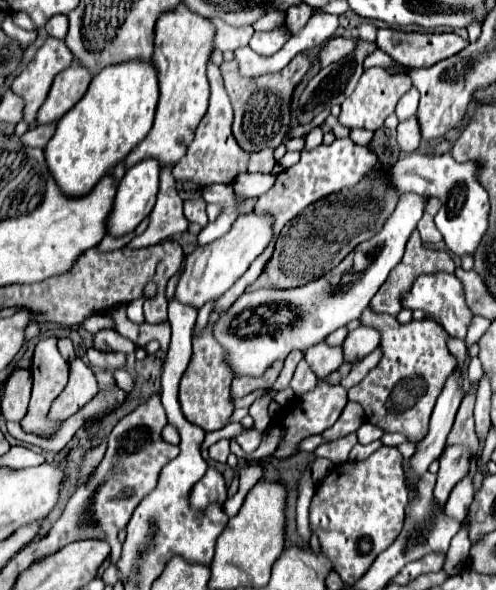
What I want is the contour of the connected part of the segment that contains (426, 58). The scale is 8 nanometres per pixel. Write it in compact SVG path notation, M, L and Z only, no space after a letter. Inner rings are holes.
M379 29L377 49L385 51L393 61L409 67L431 67L447 57L453 57L467 47L455 33L403 33Z

